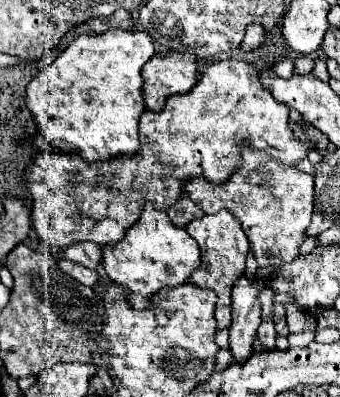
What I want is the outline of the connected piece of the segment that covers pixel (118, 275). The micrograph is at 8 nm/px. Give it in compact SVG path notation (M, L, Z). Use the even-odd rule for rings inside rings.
M151 202L145 204L139 220L129 228L121 242L103 246L103 268L113 282L131 292L129 302L137 310L149 306L153 294L157 294L161 288L173 288L187 282L193 270L197 270L199 262L201 252L197 250L197 242L193 242L183 228L175 226L163 210L155 210Z

